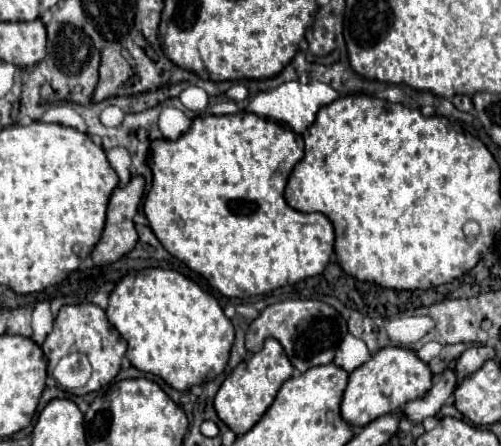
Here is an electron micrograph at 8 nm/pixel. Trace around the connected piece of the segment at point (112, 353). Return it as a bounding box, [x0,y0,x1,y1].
[41,304,127,392]

